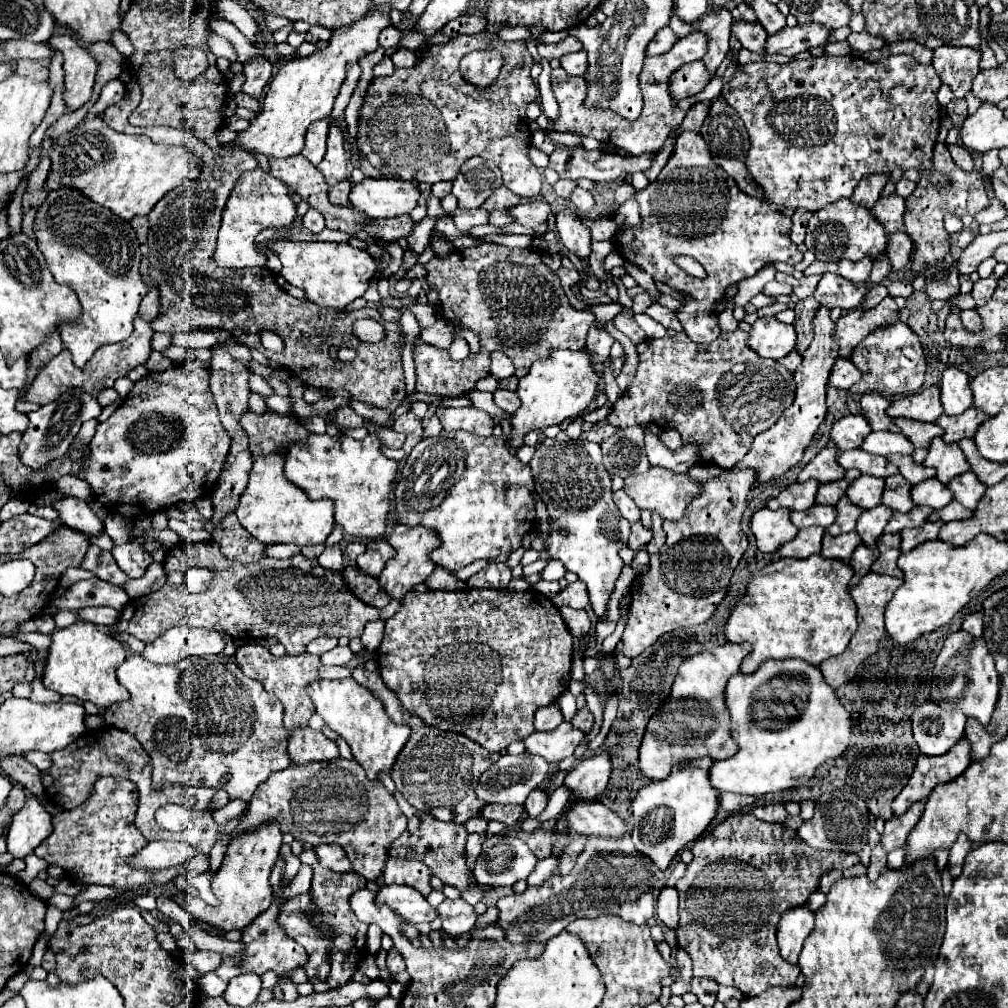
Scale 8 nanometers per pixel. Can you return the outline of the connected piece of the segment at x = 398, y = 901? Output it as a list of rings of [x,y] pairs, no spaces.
[[[385,885],[377,893],[375,901],[379,905],[389,905],[399,915],[403,915],[411,923],[431,923],[437,919],[437,911],[429,905],[429,901],[413,887],[405,885]]]

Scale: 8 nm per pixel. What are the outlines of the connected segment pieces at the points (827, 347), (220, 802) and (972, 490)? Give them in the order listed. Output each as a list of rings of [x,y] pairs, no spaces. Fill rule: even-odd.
[[[821,305],[813,319],[815,339],[803,351],[803,361],[797,367],[797,371],[793,373],[795,381],[797,381],[797,393],[795,393],[793,405],[789,409],[785,409],[785,415],[781,415],[781,419],[773,427],[769,427],[767,431],[763,431],[755,437],[755,441],[749,449],[749,455],[745,455],[745,459],[741,459],[737,463],[737,467],[757,467],[757,471],[761,471],[761,475],[757,477],[759,481],[779,477],[785,471],[789,471],[793,465],[797,465],[803,457],[805,447],[811,443],[817,427],[821,425],[821,421],[825,417],[825,411],[827,411],[825,409],[825,385],[827,385],[827,379],[829,379],[831,369],[837,359],[837,343],[833,343],[831,329],[833,329],[833,321],[829,317],[829,309],[825,305]]]
[[[223,789],[218,790],[213,796],[211,802],[209,803],[208,810],[211,813],[214,813],[215,811],[224,807],[228,801],[229,801],[229,797],[227,792],[224,791]]]
[[[967,471],[967,473],[957,475],[953,481],[947,483],[947,487],[951,489],[953,499],[959,501],[961,505],[965,505],[971,511],[975,509],[977,501],[983,497],[983,493],[987,489],[979,479],[975,479],[973,471]]]

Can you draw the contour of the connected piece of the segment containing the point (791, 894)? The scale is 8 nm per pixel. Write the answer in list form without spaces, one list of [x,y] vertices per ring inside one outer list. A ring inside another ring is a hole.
[[[751,813],[729,815],[723,823],[705,831],[691,847],[693,861],[687,873],[677,881],[679,891],[679,927],[677,947],[687,951],[693,961],[693,975],[713,977],[719,985],[733,985],[747,997],[763,993],[771,985],[793,985],[799,967],[779,955],[775,931],[783,911],[805,905],[807,897],[819,887],[819,877],[829,869],[847,869],[859,863],[859,857],[843,851],[817,851],[797,837],[795,831],[779,823],[759,821]]]

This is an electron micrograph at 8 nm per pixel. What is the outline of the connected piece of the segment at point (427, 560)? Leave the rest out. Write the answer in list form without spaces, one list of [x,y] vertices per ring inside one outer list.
[[[397,525],[389,537],[389,543],[397,549],[397,557],[393,557],[385,569],[381,571],[379,575],[379,583],[381,587],[385,587],[385,591],[389,591],[389,595],[393,599],[401,599],[413,585],[417,583],[423,583],[431,573],[433,569],[437,567],[433,561],[431,561],[431,551],[433,547],[437,549],[441,545],[441,539],[437,537],[437,531],[433,531],[431,527],[411,527],[411,525]]]

